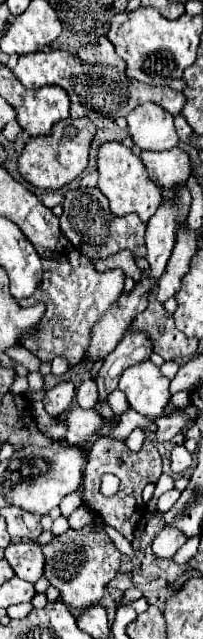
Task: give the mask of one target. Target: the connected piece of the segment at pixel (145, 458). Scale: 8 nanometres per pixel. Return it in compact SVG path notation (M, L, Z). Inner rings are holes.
M99 438L93 444L91 452L89 452L89 462L87 462L85 476L83 476L83 482L85 482L85 486L83 486L83 500L85 500L85 504L87 504L87 508L91 512L95 512L97 516L101 516L105 520L105 524L115 528L129 542L133 542L133 532L135 532L135 528L141 522L143 512L145 512L145 502L141 498L141 492L143 492L147 482L151 482L153 478L161 476L161 470L163 470L161 454L157 452L157 446L151 442L151 438L145 440L143 448L139 452L131 452L125 446L125 442L117 442L117 440L111 440L111 438ZM105 472L115 474L121 480L119 492L115 496L111 496L111 498L103 496L101 490L99 490L101 476Z

